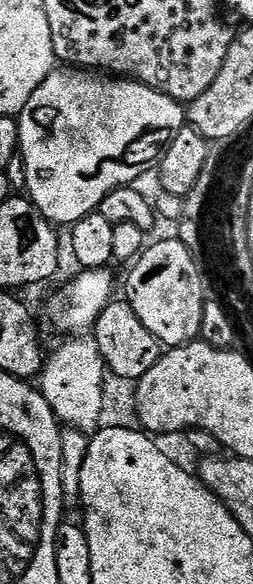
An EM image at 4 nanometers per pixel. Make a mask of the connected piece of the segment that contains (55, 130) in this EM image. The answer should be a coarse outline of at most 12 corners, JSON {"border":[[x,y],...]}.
{"border":[[57,67],[20,112],[26,193],[71,227],[186,125],[140,81]]}

